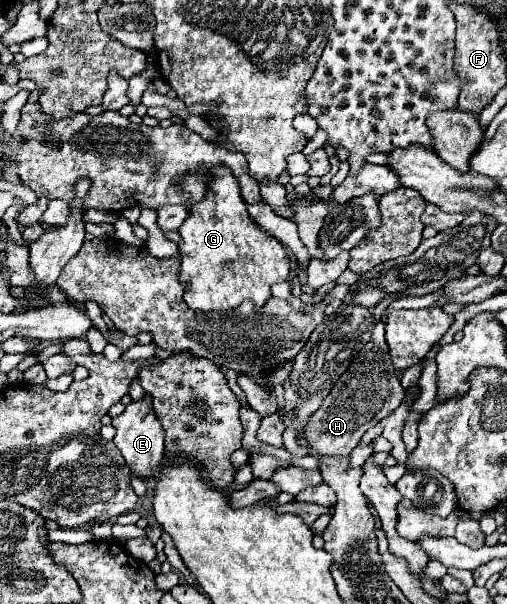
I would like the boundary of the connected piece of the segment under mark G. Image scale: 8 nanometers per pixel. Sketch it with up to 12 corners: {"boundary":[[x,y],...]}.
{"boundary":[[212,168],[178,228],[192,310],[256,308],[290,276],[286,248]]}

